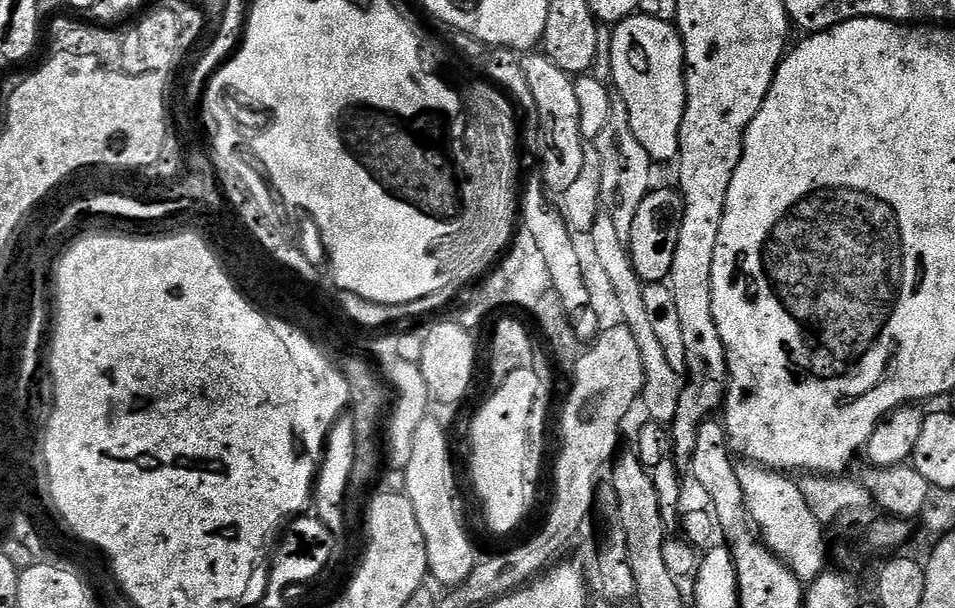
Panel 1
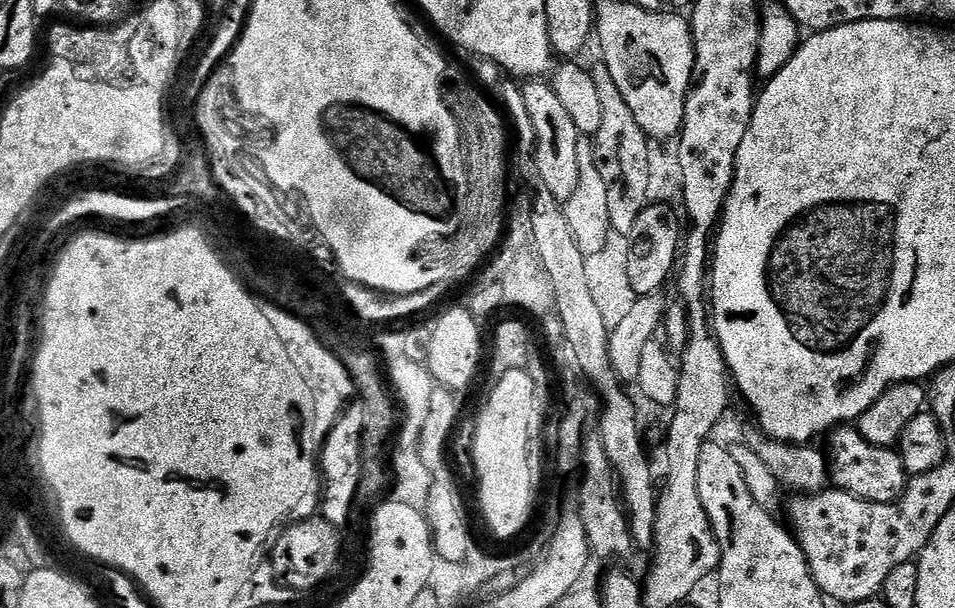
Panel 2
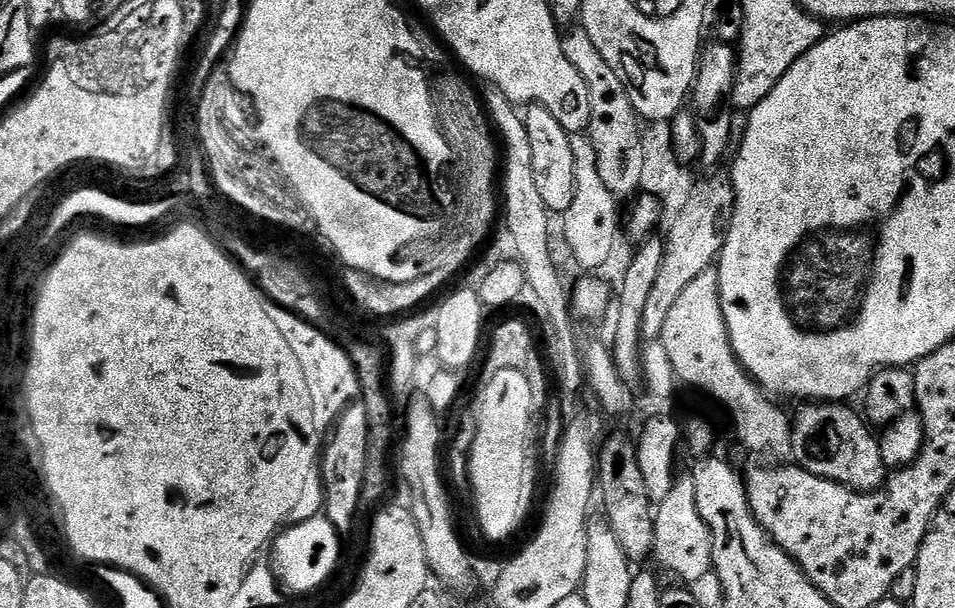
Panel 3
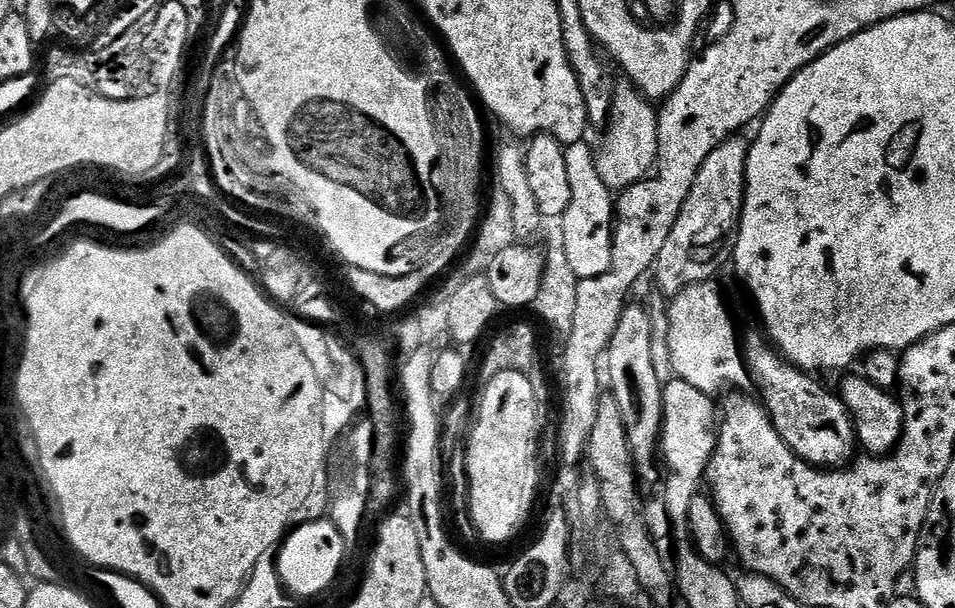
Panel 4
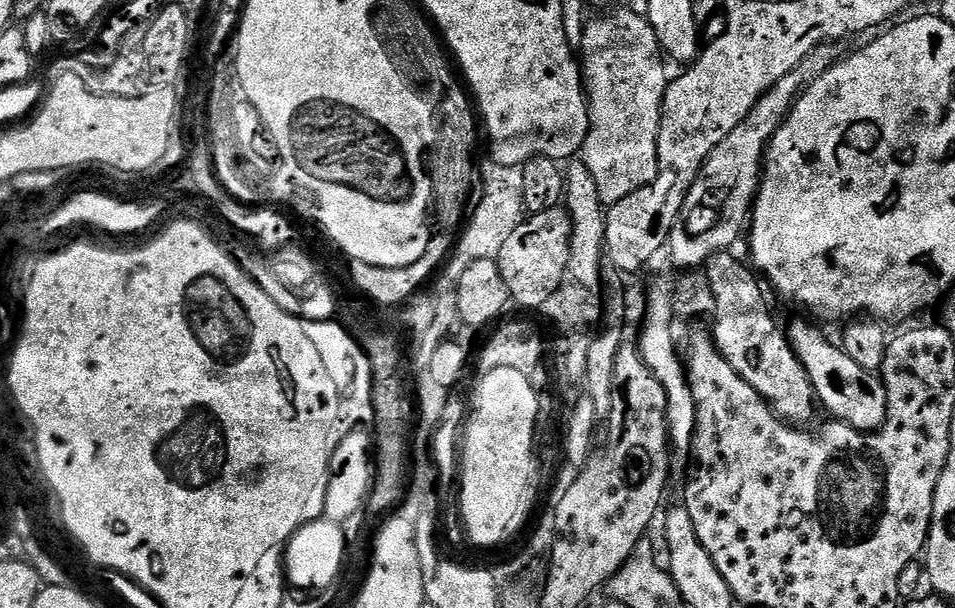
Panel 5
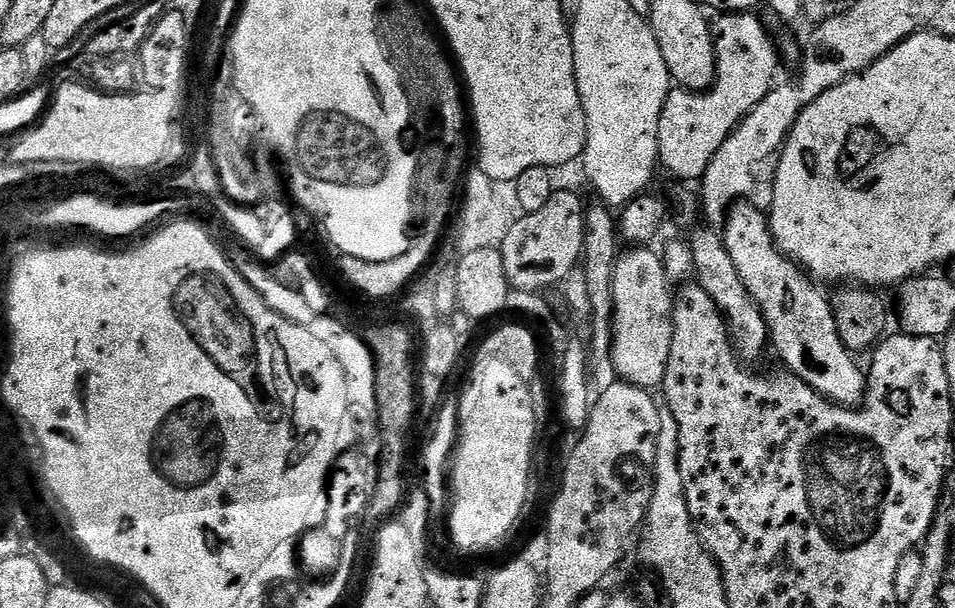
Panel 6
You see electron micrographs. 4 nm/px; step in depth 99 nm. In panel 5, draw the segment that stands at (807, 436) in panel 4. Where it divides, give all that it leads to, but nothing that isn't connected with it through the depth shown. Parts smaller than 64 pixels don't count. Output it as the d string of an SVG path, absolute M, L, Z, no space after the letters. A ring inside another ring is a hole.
M729 251L719 252L710 258L705 264L704 273L710 294L714 296L714 310L711 315L716 319L716 325L710 328L710 335L722 358L726 358L732 369L768 402L775 416L793 426L811 425L808 423L815 418L816 408L818 412L816 392L812 389L812 383L800 359L794 354L785 329L776 325L776 320L768 309L768 300L764 297L765 285L758 279L757 273L745 261L742 263L732 257Z

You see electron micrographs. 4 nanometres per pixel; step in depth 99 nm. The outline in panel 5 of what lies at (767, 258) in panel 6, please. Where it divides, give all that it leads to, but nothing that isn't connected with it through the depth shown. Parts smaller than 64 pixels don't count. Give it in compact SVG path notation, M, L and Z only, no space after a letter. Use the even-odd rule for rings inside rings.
M807 319L796 320L787 325L786 335L792 343L792 349L812 383L816 399L841 424L848 424L859 432L877 432L884 425L888 413L888 395L884 389L884 381L870 370L862 370L850 354L844 352L839 343L831 344L824 337L824 332L815 323Z

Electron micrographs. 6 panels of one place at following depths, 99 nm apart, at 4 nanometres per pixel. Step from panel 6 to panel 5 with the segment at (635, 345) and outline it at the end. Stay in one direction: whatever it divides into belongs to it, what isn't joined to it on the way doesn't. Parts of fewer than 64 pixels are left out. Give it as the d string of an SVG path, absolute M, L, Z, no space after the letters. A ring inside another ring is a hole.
M652 288L648 292L648 309L644 312L644 333L638 339L640 356L646 362L662 382L662 386L668 395L668 434L670 444L684 454L691 453L692 435L696 432L696 407L693 404L692 391L688 385L685 365L682 363L682 356L676 353L672 345L672 320L674 321L674 309L669 289Z

